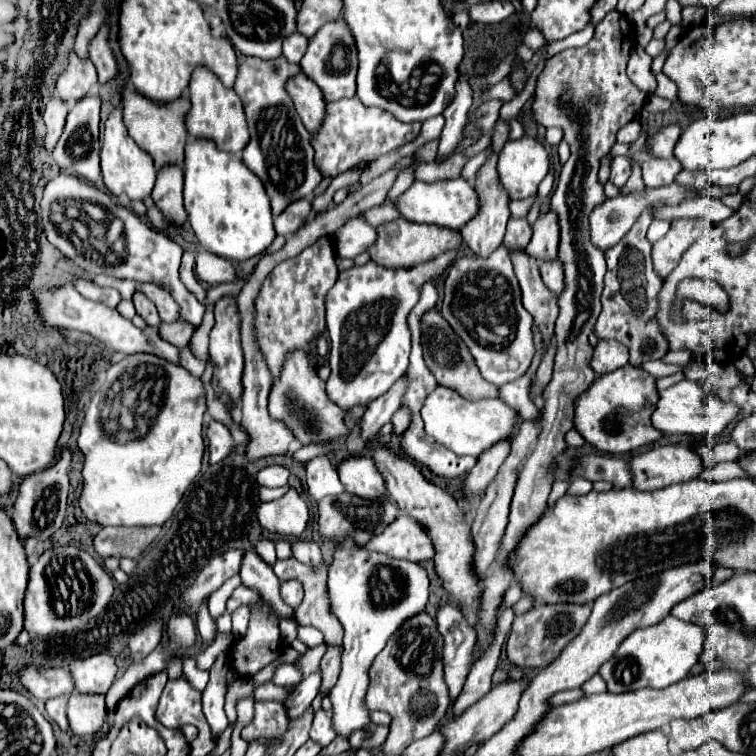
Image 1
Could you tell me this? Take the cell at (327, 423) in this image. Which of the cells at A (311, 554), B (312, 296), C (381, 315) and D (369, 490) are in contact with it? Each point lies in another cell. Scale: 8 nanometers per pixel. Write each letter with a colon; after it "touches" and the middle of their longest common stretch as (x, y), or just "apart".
A: apart
B: touches (290, 354)
C: touches (331, 400)
D: apart

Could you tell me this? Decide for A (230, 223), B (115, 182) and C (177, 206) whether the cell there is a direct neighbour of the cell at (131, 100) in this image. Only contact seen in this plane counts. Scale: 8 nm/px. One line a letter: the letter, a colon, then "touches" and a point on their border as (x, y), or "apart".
A: touches (184, 152)
B: touches (135, 140)
C: touches (170, 165)

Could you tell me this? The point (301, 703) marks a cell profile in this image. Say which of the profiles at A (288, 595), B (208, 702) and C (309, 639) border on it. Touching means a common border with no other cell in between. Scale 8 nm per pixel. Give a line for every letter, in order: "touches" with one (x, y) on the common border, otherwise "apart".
A: apart
B: apart
C: apart

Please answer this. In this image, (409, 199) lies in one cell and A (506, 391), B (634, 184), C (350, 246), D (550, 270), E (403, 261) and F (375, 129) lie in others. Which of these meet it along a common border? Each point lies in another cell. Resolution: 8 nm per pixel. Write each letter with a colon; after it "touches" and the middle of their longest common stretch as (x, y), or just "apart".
A: apart
B: apart
C: apart
D: apart
E: touches (430, 223)
F: apart

